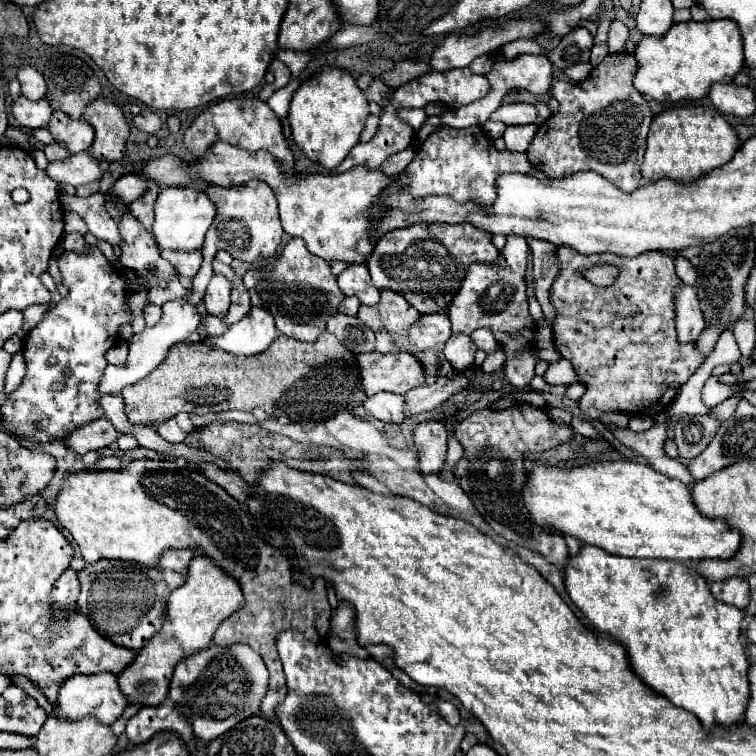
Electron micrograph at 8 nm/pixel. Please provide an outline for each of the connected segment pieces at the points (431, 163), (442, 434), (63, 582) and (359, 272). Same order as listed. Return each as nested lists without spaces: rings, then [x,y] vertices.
[[[441,127],[423,141],[415,159],[409,163],[405,173],[399,175],[399,185],[403,183],[403,187],[407,187],[415,197],[451,195],[457,201],[475,199],[491,203],[495,201],[495,177],[515,171],[529,173],[531,169],[533,167],[525,153],[497,151],[487,133],[483,135],[481,127]]]
[[[423,421],[413,429],[413,441],[423,475],[437,473],[443,467],[447,451],[447,429],[441,421]]]
[[[67,569],[53,587],[53,611],[75,609],[79,595],[79,579],[73,569]]]
[[[353,263],[349,265],[339,277],[337,277],[339,289],[345,295],[355,295],[363,305],[375,305],[379,301],[379,289],[371,283],[369,269],[365,263]]]

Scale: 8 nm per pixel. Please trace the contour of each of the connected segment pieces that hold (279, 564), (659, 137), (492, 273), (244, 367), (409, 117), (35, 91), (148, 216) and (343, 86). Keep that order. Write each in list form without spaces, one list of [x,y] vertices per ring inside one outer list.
[[[137,459],[127,463],[119,469],[105,469],[105,471],[91,471],[83,469],[77,473],[71,473],[53,503],[53,511],[57,515],[57,521],[73,535],[75,543],[81,549],[81,555],[87,563],[95,563],[99,559],[121,559],[121,561],[135,561],[141,565],[157,565],[161,551],[167,547],[173,549],[197,549],[203,555],[211,557],[217,565],[221,565],[229,575],[233,575],[241,591],[245,595],[245,605],[237,613],[233,613],[229,619],[223,621],[223,625],[215,633],[215,645],[231,645],[235,641],[249,643],[257,653],[261,653],[269,673],[269,691],[263,699],[263,715],[269,719],[275,719],[273,707],[283,701],[287,695],[283,667],[275,649],[275,637],[283,629],[299,629],[305,633],[307,639],[315,643],[325,643],[327,631],[329,631],[329,619],[331,619],[331,607],[327,601],[327,589],[325,583],[319,581],[313,589],[305,589],[301,585],[295,585],[291,579],[291,565],[289,559],[279,551],[269,547],[259,533],[251,527],[249,517],[245,509],[231,497],[223,487],[209,481],[201,473],[193,473],[187,467],[177,467],[173,461],[151,461],[151,459]]]
[[[673,107],[659,113],[649,129],[647,149],[641,165],[641,175],[649,181],[663,177],[675,181],[695,181],[731,161],[739,149],[739,139],[729,121],[711,107]]]
[[[507,237],[507,243],[501,249],[497,261],[475,263],[469,267],[461,289],[455,295],[455,301],[447,307],[447,315],[453,323],[455,335],[457,333],[471,335],[479,327],[487,327],[493,331],[497,343],[507,355],[505,377],[519,391],[529,389],[529,383],[535,375],[535,363],[537,363],[537,359],[533,357],[535,321],[529,313],[527,285],[525,285],[527,255],[529,255],[529,245],[525,237]]]
[[[327,331],[315,343],[291,341],[279,335],[267,351],[253,357],[235,357],[203,343],[175,343],[167,359],[153,373],[135,385],[127,385],[121,395],[129,421],[144,426],[175,417],[177,413],[207,415],[227,409],[253,411],[255,407],[265,409],[269,415],[281,411],[281,415],[297,421],[323,421],[339,411],[359,407],[367,399],[359,385],[353,355]]]
[[[401,109],[401,111],[399,111],[399,117],[405,119],[405,121],[409,121],[409,125],[411,125],[415,131],[419,131],[419,129],[425,125],[425,121],[427,121],[429,115],[427,115],[423,109]]]
[[[21,67],[17,73],[17,79],[21,83],[23,97],[27,97],[31,101],[39,101],[45,97],[45,79],[33,67]]]
[[[149,185],[147,193],[145,193],[141,199],[137,199],[135,203],[129,205],[131,215],[133,215],[145,229],[149,229],[149,231],[151,231],[151,225],[153,225],[153,221],[155,221],[153,205],[155,205],[159,193],[161,193],[161,189],[159,189],[157,185]]]
[[[327,67],[313,79],[301,83],[289,107],[289,125],[295,145],[319,165],[339,165],[359,141],[369,103],[355,79],[345,69]]]

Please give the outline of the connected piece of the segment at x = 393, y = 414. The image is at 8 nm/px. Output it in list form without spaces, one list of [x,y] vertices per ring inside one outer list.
[[[377,393],[369,397],[363,407],[377,419],[389,421],[389,423],[401,423],[403,421],[403,397],[393,393]]]

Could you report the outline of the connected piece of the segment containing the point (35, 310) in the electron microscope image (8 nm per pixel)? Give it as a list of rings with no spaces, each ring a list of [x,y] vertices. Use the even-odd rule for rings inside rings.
[[[37,304],[27,307],[23,313],[23,327],[25,332],[29,332],[34,328],[43,318],[45,312],[49,310],[48,304]]]

